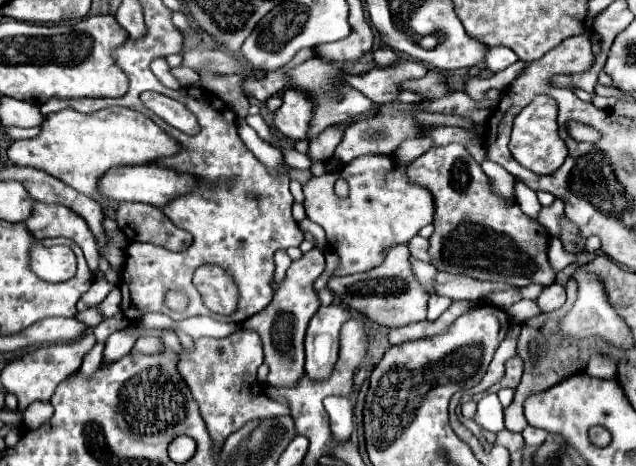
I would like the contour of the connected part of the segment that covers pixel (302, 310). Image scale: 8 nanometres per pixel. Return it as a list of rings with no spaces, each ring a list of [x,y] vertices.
[[[312,248],[300,260],[292,262],[284,280],[278,284],[272,302],[262,312],[250,316],[242,324],[244,330],[254,330],[262,338],[264,362],[270,366],[268,384],[272,386],[292,386],[304,374],[304,332],[310,318],[320,308],[320,300],[312,284],[322,272],[324,272],[324,254]]]

